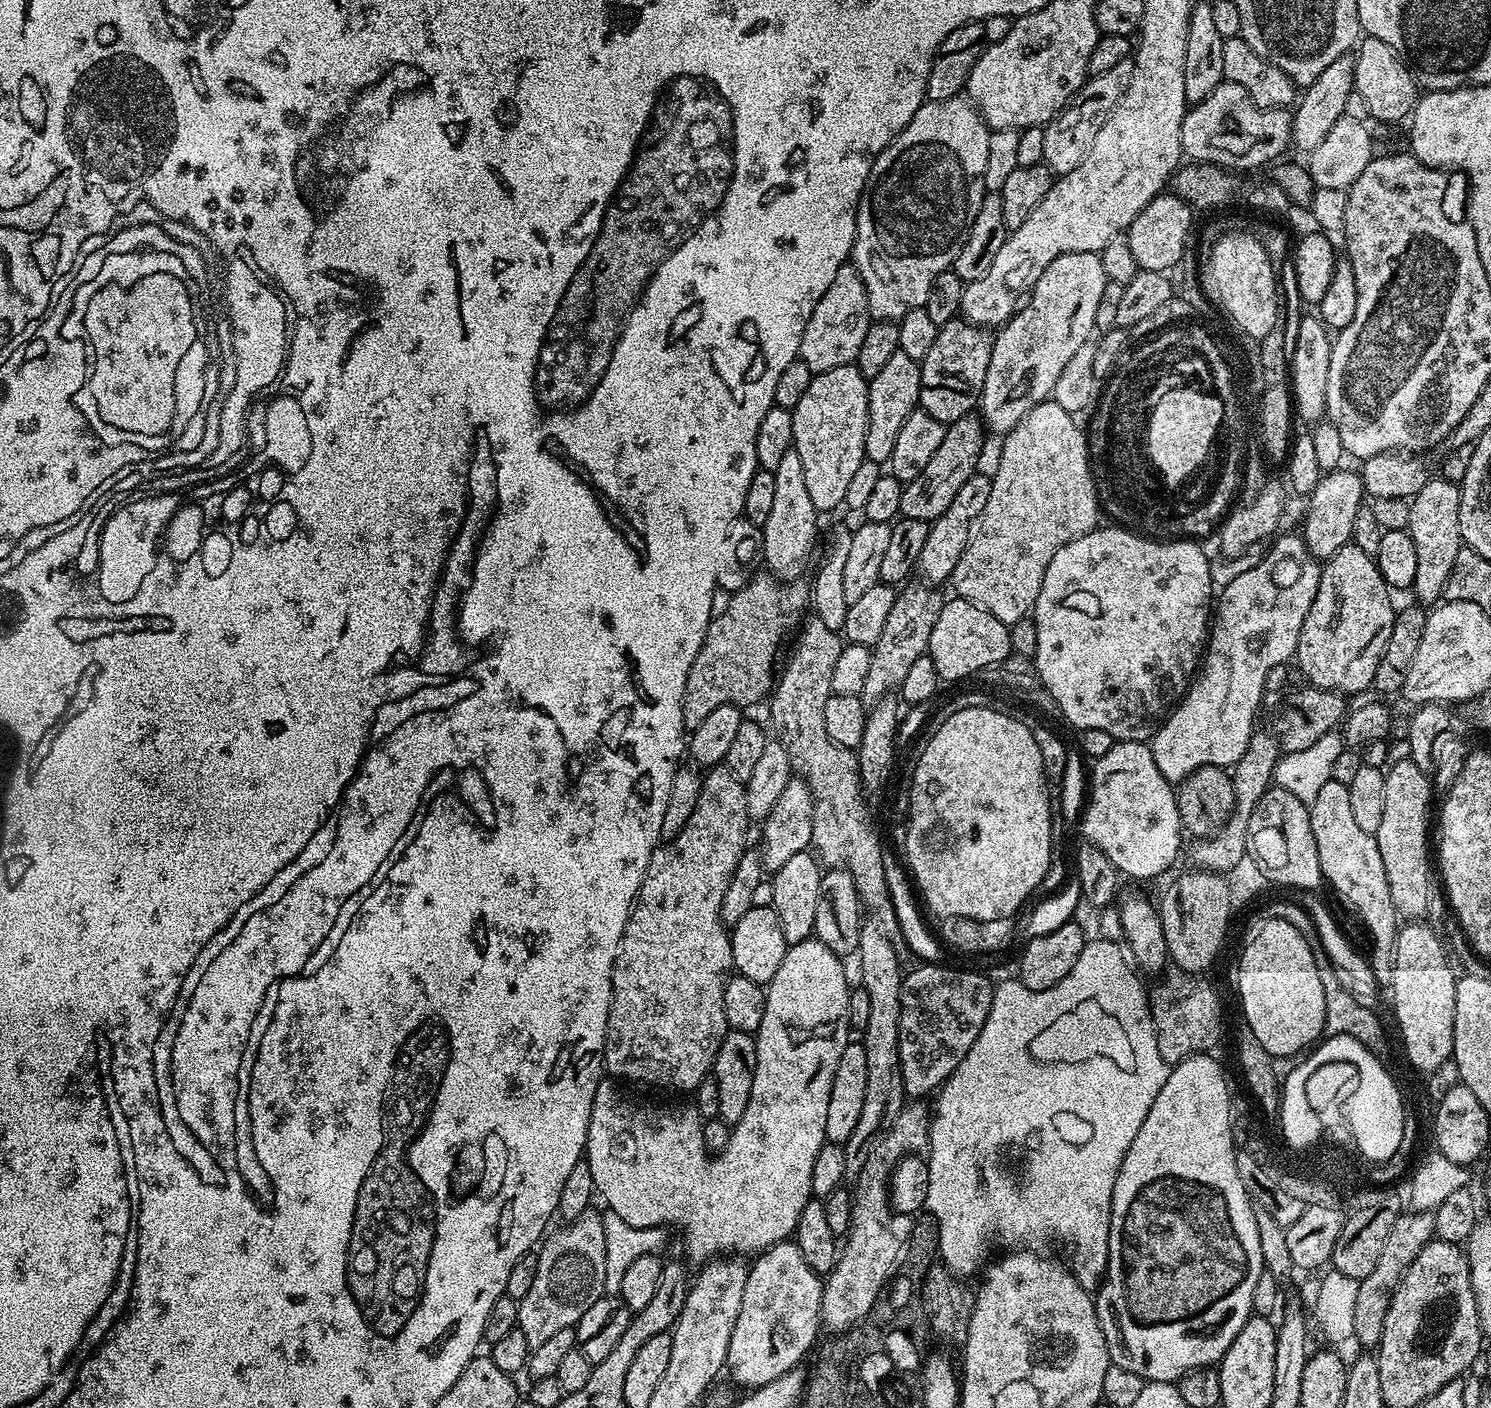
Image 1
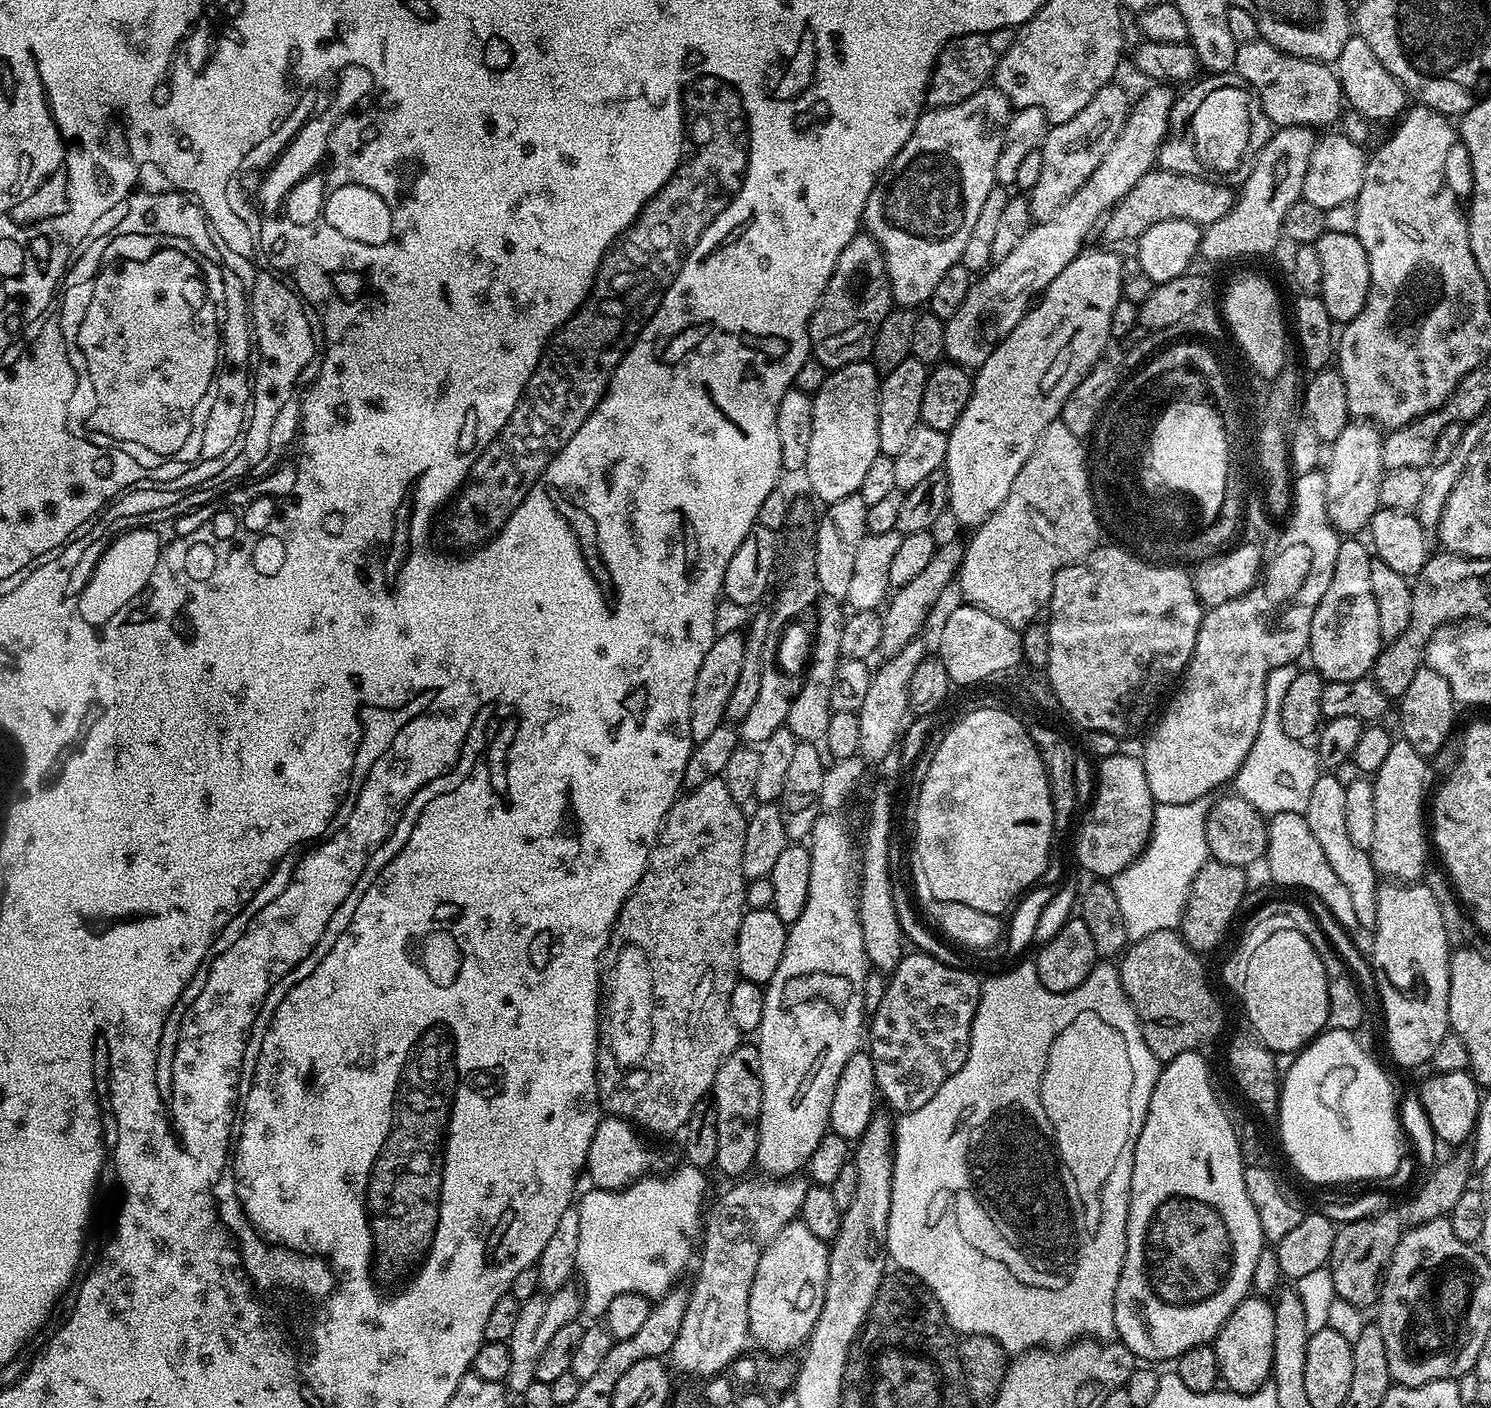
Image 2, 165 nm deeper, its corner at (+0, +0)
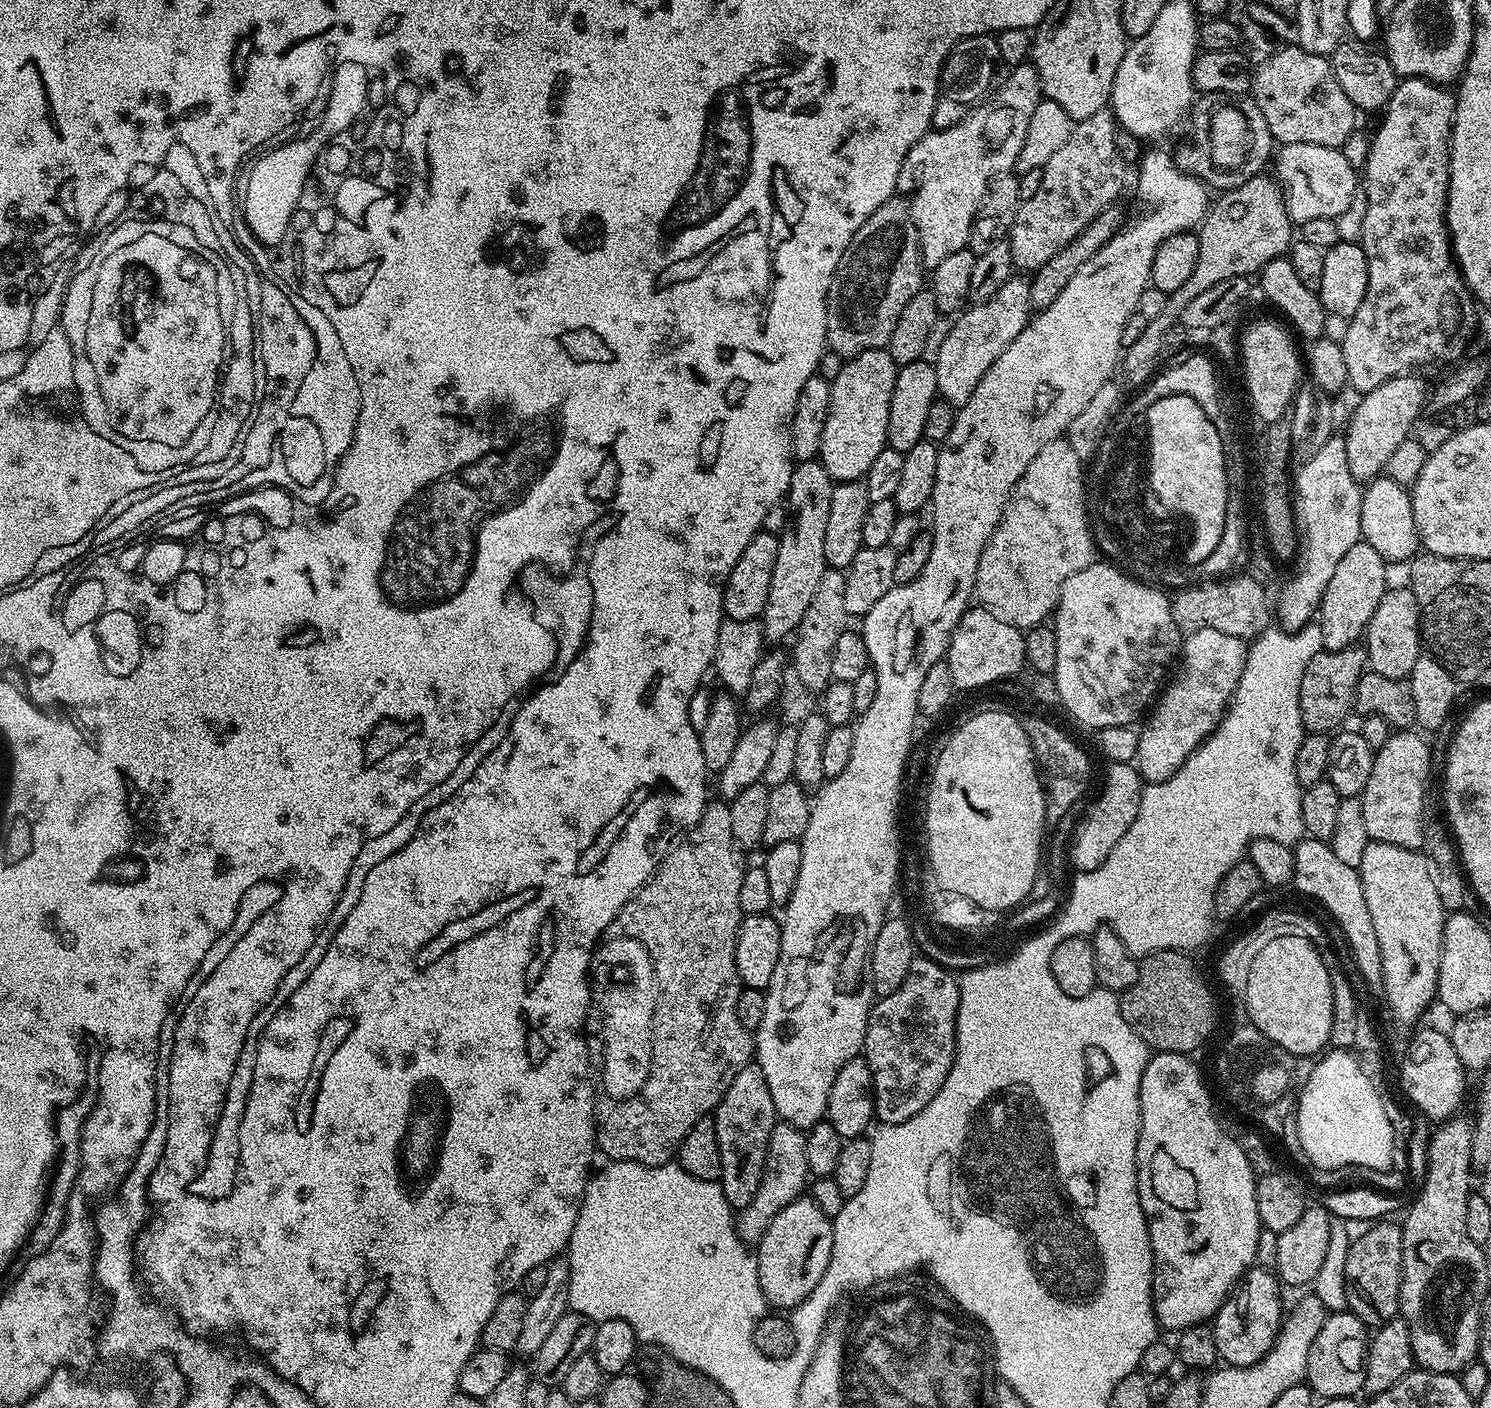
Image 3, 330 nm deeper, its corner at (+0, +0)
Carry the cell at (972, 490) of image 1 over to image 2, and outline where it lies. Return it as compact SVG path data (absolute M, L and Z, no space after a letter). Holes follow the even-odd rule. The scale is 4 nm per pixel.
M952 540L946 543L943 541L937 547L934 557L930 558L930 563L927 564L926 568L908 582L906 586L893 591L881 615L882 637L876 651L868 659L869 668L873 670L879 668L919 635L917 633L924 624L930 604L934 603L943 594L951 580L953 583L959 573L963 556L964 547L961 541Z

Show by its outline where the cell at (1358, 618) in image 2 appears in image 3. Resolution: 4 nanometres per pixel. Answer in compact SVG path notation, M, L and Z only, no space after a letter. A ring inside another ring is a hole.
M1361 542L1346 550L1346 555L1338 561L1338 566L1330 577L1330 586L1326 586L1318 609L1322 642L1327 651L1337 652L1353 647L1367 632L1370 618L1374 618L1374 610L1378 610L1378 602L1384 597L1389 583L1388 571L1389 565L1382 554L1374 550L1374 546Z

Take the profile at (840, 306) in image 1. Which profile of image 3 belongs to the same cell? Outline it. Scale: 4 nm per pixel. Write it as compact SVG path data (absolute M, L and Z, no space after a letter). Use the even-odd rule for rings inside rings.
M903 195L891 196L850 238L850 246L842 254L838 266L832 275L832 285L828 288L828 305L826 306L827 347L839 356L851 358L866 350L874 350L887 345L890 334L894 334L894 322L902 315L906 302L914 294L922 291L926 284L926 269L920 258L920 243L914 222L910 218L908 200Z

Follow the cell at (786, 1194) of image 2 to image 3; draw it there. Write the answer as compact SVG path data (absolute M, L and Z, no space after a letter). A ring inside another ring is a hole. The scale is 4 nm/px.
M778 1122L774 1130L770 1130L768 1157L764 1163L764 1177L758 1186L758 1194L754 1194L754 1202L739 1209L735 1217L736 1232L740 1239L749 1246L759 1244L764 1232L774 1222L774 1218L790 1202L801 1199L810 1184L810 1173L806 1166L806 1135L793 1124Z

